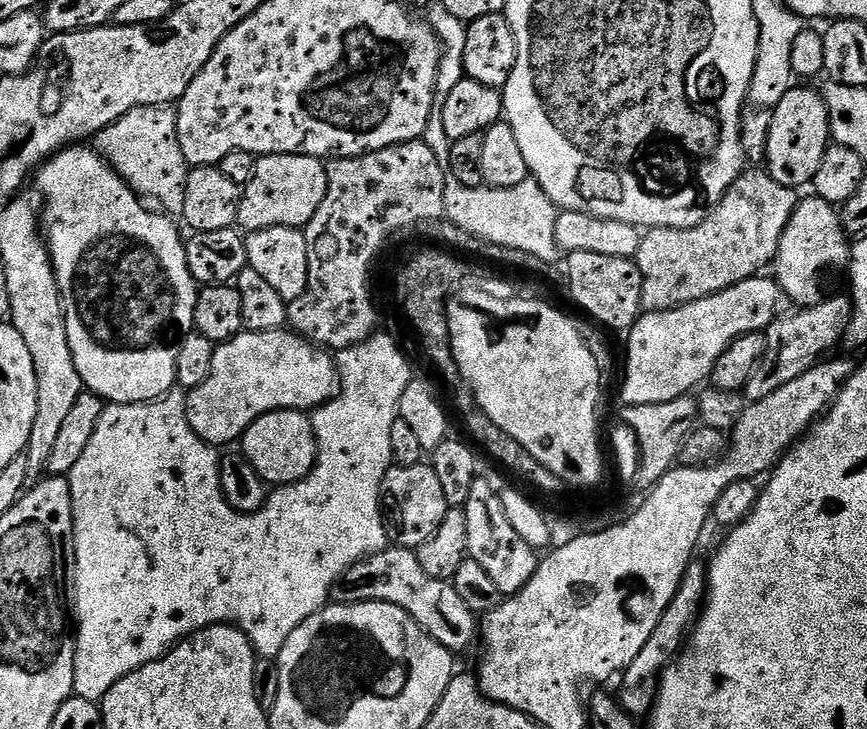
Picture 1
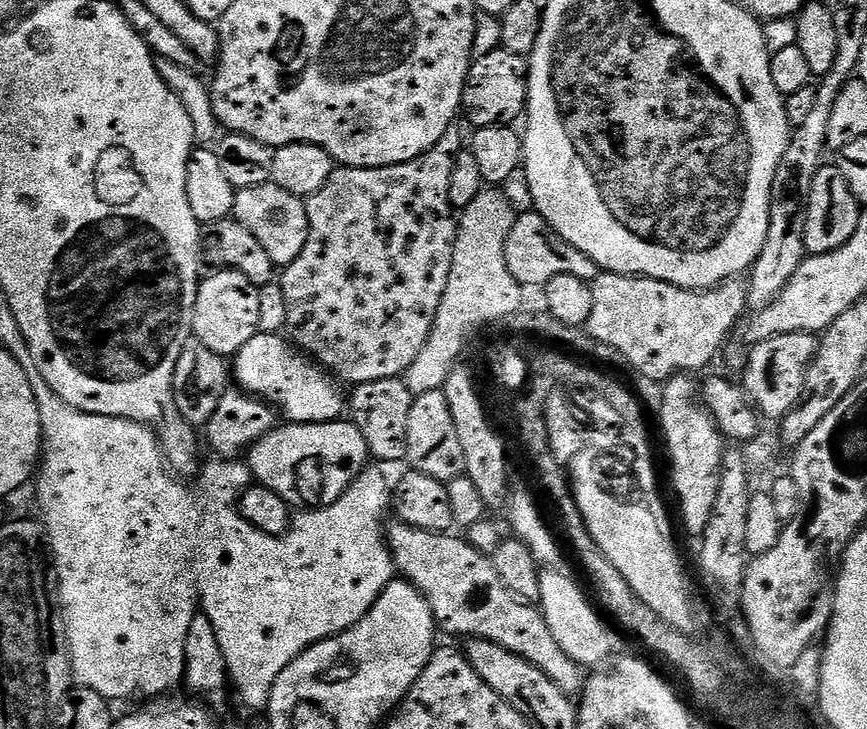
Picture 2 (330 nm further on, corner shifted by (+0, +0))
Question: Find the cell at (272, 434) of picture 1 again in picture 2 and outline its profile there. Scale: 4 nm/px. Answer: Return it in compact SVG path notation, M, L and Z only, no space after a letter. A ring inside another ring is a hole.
M344 418L321 424L281 423L246 453L255 483L265 484L296 510L325 508L338 502L369 460L366 438Z

